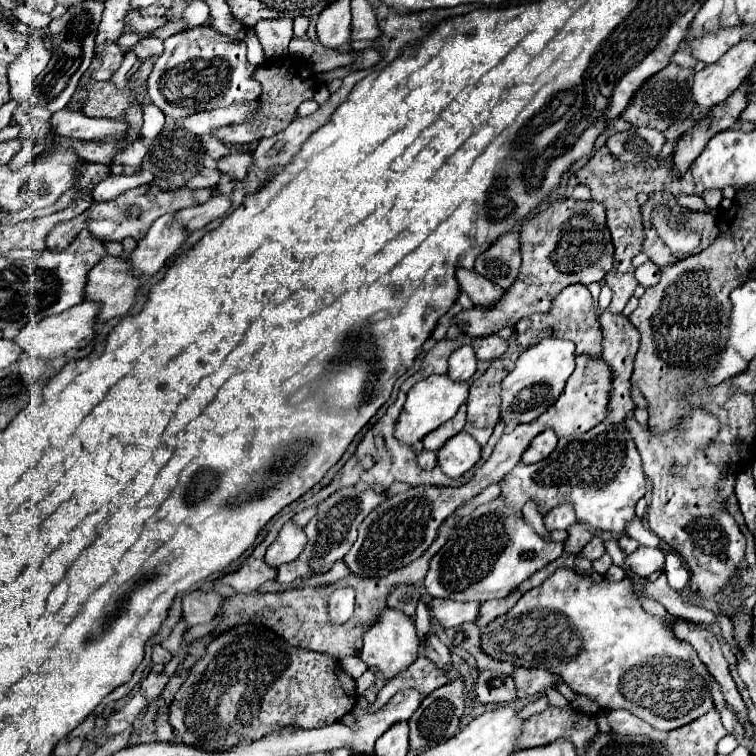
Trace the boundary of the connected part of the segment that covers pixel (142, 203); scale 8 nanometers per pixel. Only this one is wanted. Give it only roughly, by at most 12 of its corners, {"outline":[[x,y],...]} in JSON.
{"outline":[[145,184],[57,224],[47,248],[67,248],[105,222],[105,242],[143,238],[167,212],[211,198],[209,188]]}

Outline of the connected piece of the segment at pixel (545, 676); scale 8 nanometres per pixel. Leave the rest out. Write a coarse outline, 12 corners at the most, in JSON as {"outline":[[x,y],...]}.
{"outline":[[515,668],[517,698],[545,694],[561,676],[539,668]]}

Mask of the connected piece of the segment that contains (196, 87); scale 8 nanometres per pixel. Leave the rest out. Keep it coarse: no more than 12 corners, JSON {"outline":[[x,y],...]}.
{"outline":[[169,36],[149,74],[167,118],[259,98],[243,40]]}

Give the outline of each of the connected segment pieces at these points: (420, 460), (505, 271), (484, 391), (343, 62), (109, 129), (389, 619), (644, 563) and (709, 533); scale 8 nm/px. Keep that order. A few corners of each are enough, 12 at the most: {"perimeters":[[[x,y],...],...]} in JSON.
{"perimeters":[[[431,450],[417,454],[417,464],[425,470],[437,466],[437,456]],[[501,236],[475,272],[507,290],[521,266],[519,236]],[[497,358],[469,384],[465,432],[487,444],[499,420],[499,384],[515,364]],[[315,38],[311,68],[315,74],[347,66],[355,52],[339,54]],[[63,108],[51,116],[61,138],[127,136],[129,124]],[[385,608],[365,632],[359,656],[385,672],[407,670],[419,656],[415,622]],[[639,546],[625,558],[625,566],[647,578],[663,570],[659,548]],[[703,408],[660,437],[625,424],[653,484],[651,532],[705,598],[731,586],[745,536],[703,448]]]}

